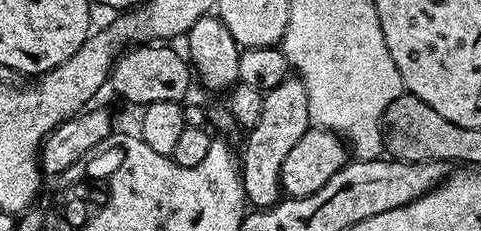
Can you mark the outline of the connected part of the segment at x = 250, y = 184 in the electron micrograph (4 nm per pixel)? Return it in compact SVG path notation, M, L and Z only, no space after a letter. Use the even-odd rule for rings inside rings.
M289 75L287 80L263 93L262 118L254 127L247 129L248 141L244 144L244 157L239 157L240 179L244 182L244 194L247 203L253 209L272 208L282 199L280 175L282 162L286 162L286 154L294 150L298 138L309 130L308 95L306 86L300 81L299 75Z

